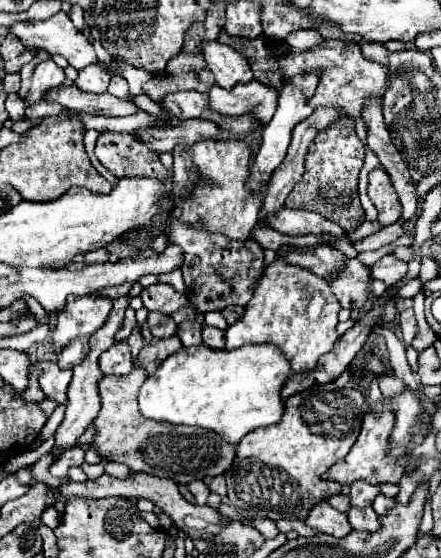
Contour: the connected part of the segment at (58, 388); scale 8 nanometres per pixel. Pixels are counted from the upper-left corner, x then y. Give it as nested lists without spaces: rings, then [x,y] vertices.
[[[42,361],[34,363],[34,367],[40,367],[40,389],[48,399],[54,399],[56,403],[66,405],[66,389],[72,379],[72,369],[60,369],[52,361]]]

